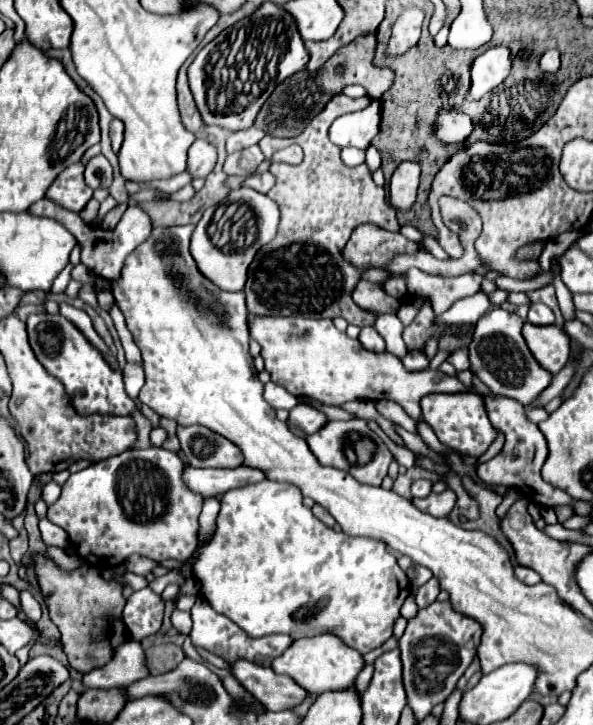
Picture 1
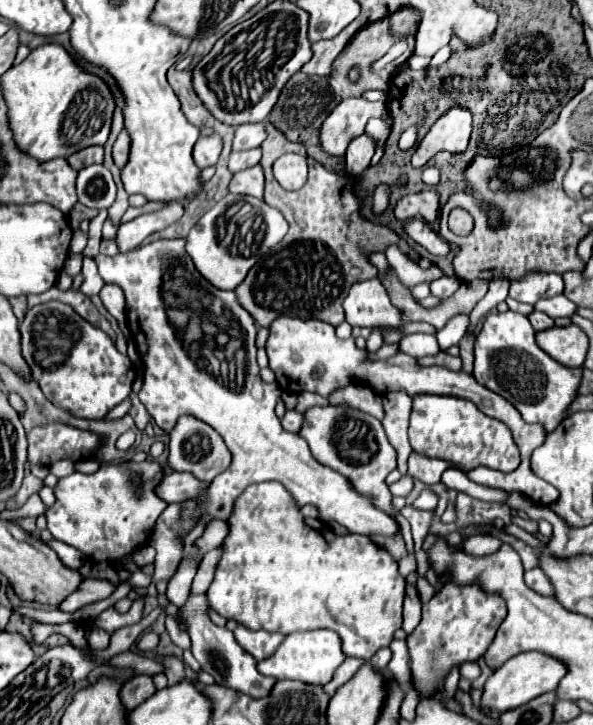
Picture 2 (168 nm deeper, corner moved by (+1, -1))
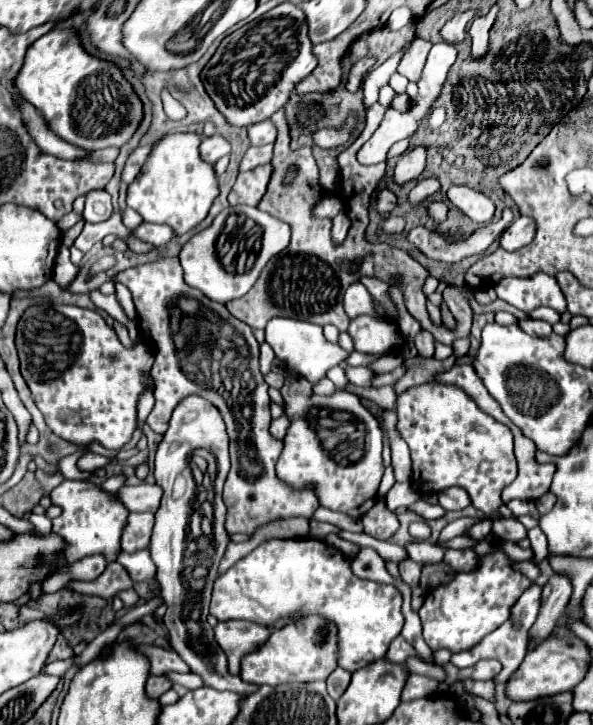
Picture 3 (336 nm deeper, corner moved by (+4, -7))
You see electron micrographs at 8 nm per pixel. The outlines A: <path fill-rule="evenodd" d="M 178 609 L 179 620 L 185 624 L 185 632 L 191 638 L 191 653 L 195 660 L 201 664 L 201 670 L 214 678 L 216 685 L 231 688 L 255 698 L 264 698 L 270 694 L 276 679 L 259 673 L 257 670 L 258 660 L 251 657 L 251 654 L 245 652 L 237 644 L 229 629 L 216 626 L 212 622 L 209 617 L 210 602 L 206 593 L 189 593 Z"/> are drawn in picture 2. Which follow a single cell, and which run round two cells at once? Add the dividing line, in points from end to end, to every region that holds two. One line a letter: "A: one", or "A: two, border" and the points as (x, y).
A: one

